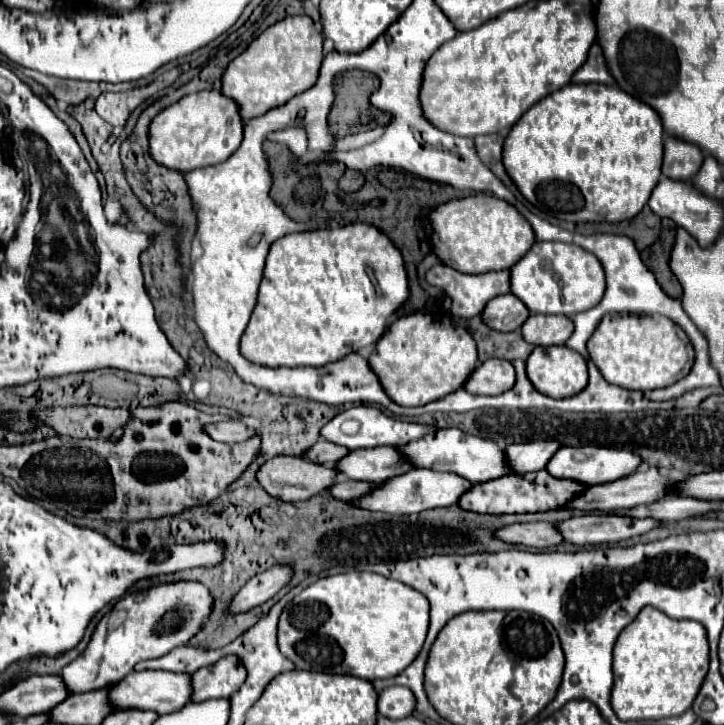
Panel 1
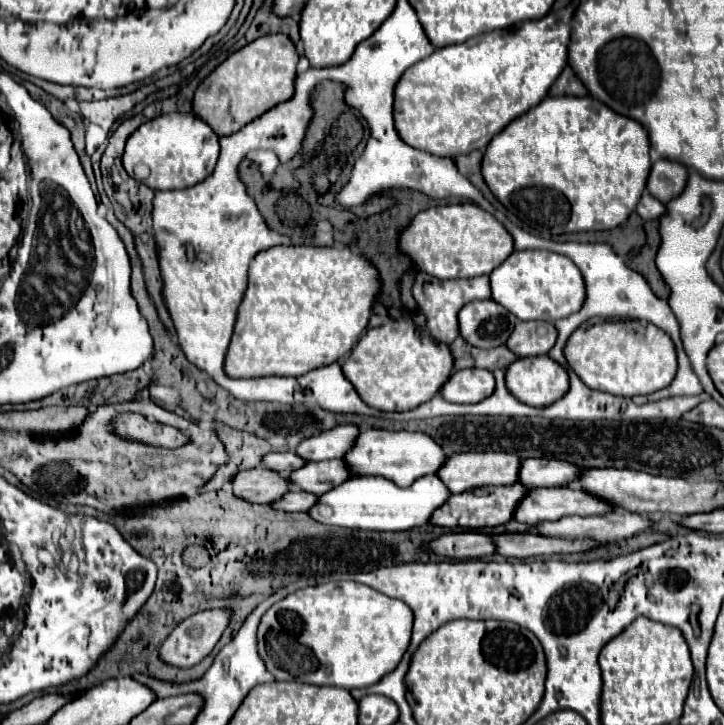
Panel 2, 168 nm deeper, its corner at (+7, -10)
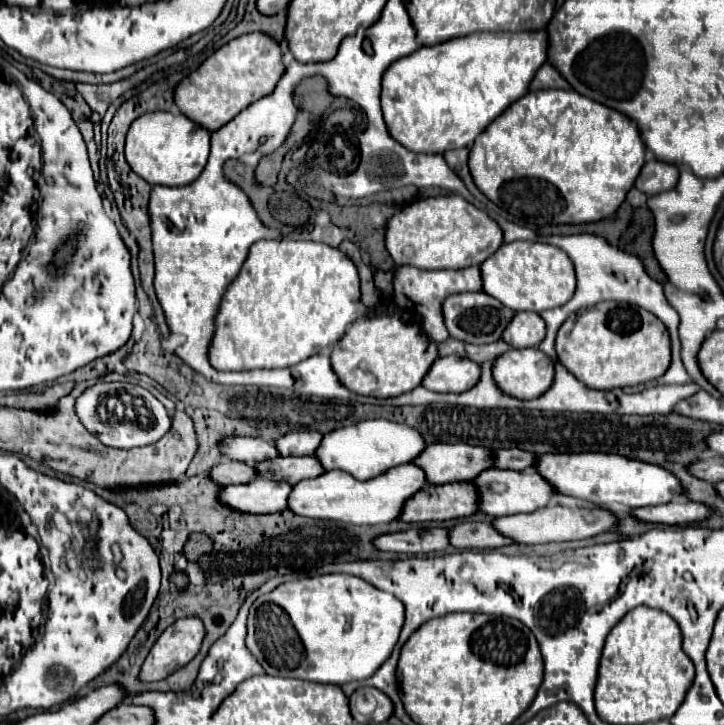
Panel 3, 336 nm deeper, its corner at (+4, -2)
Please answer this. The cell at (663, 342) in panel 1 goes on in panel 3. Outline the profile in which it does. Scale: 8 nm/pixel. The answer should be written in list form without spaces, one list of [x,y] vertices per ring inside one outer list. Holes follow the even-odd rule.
[[[602,302],[578,310],[560,326],[558,360],[590,388],[624,388],[660,378],[670,366],[670,334],[648,310],[626,302]]]

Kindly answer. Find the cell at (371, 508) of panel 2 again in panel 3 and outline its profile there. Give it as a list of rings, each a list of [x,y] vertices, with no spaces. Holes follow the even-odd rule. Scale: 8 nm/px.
[[[406,464],[390,470],[390,474],[380,474],[372,480],[356,480],[352,474],[346,474],[344,470],[330,470],[322,474],[322,478],[312,478],[306,482],[298,482],[290,494],[290,510],[308,516],[308,518],[320,518],[320,520],[336,520],[346,524],[364,524],[364,526],[376,526],[376,524],[388,524],[398,520],[398,516],[404,510],[404,504],[408,498],[412,498],[416,492],[420,492],[426,486],[426,474],[416,464]]]

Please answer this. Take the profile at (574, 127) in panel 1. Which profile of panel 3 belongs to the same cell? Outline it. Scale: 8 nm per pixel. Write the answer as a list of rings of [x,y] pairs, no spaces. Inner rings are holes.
[[[536,90],[504,110],[474,142],[468,160],[476,186],[526,224],[582,224],[612,216],[644,166],[644,142],[634,120],[576,90]]]

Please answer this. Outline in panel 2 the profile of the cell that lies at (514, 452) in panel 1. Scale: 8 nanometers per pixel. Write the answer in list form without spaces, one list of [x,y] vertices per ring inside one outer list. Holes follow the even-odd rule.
[[[459,452],[449,454],[447,462],[439,468],[439,478],[447,486],[451,494],[461,494],[471,488],[479,486],[511,486],[519,478],[519,464],[521,460],[507,452]]]

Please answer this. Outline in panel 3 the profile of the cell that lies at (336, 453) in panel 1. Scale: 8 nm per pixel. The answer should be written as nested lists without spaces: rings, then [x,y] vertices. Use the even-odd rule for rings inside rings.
[[[230,438],[222,444],[226,454],[230,454],[230,460],[246,462],[250,466],[258,466],[264,460],[272,460],[280,456],[274,442],[266,442],[260,438]],[[232,452],[238,452],[232,456]]]

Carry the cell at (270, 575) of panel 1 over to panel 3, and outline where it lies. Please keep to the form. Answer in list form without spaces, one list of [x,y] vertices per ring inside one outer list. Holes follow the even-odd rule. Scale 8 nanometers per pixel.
[[[196,616],[178,618],[172,626],[168,626],[156,644],[152,646],[142,672],[140,680],[154,682],[168,678],[174,670],[186,666],[200,650],[202,640],[206,636],[204,622]]]

